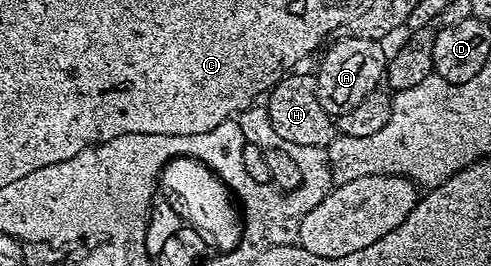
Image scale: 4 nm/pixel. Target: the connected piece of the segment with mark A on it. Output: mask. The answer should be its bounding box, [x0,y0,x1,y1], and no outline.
[314,38,387,117]

